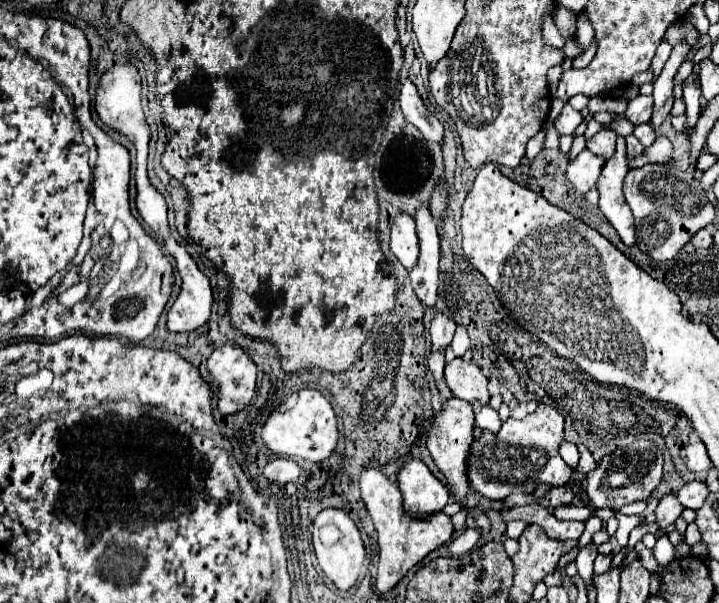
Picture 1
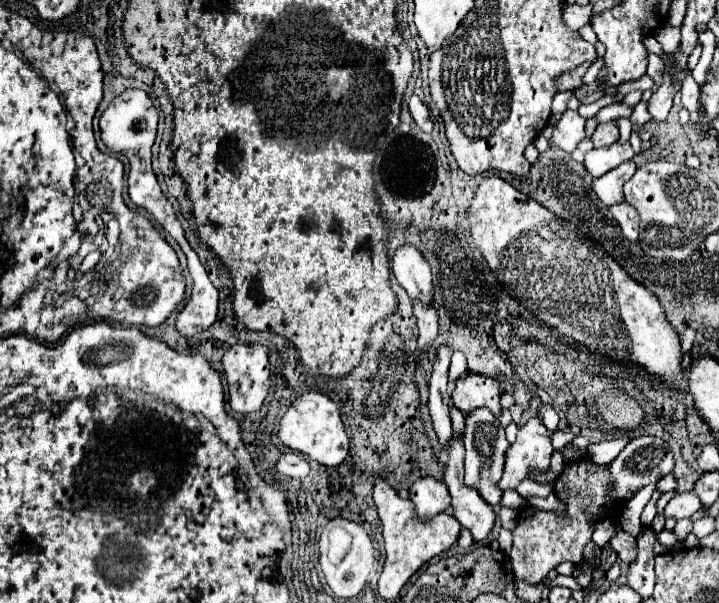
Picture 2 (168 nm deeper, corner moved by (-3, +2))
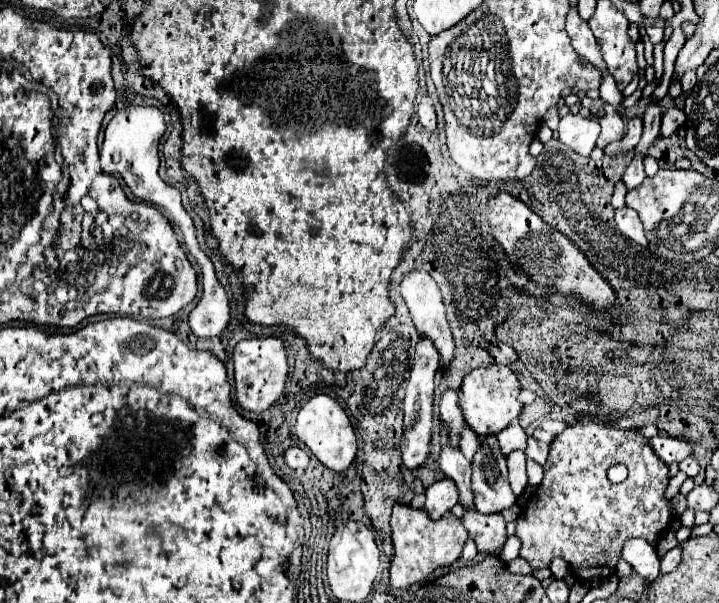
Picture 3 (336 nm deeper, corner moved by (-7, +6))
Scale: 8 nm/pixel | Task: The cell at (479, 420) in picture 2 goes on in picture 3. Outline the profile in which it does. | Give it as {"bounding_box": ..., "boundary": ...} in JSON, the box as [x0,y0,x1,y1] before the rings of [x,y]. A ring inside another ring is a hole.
{"bounding_box":[472,434,516,514],"boundary":[[[496,434],[480,438],[480,448],[472,460],[472,492],[474,504],[482,514],[494,514],[516,504],[516,496],[508,484],[506,456]]]}

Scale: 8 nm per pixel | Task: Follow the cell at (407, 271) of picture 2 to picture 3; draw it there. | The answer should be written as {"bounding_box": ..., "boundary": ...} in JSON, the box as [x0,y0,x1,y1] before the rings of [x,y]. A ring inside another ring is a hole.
{"bounding_box":[400,270,454,372],"boundary":[[[410,270],[408,274],[404,274],[404,278],[400,282],[400,290],[402,290],[402,298],[406,300],[406,306],[412,314],[418,334],[424,334],[434,340],[434,344],[440,352],[440,368],[446,372],[450,368],[450,362],[454,360],[454,340],[452,340],[452,332],[450,332],[450,326],[446,320],[442,294],[440,294],[436,282],[432,280],[432,276],[426,270]]]}

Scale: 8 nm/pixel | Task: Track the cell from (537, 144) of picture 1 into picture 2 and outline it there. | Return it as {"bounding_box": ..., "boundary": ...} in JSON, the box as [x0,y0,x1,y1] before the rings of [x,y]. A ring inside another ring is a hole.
{"bounding_box":[551,110,586,152],"boundary":[[[566,110],[554,128],[551,143],[560,146],[564,152],[574,152],[576,146],[586,138],[584,124],[586,120],[576,110]]]}

